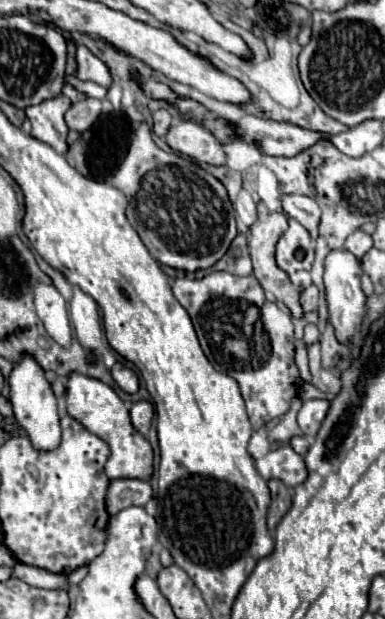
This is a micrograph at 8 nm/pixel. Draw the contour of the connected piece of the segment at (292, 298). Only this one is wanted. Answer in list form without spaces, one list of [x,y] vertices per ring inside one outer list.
[[[258,204],[258,220],[250,226],[250,242],[248,242],[248,250],[250,250],[250,258],[252,258],[252,264],[254,264],[254,276],[258,278],[260,286],[264,288],[266,296],[270,298],[278,298],[280,302],[284,302],[292,316],[294,318],[300,318],[302,316],[302,306],[298,302],[298,290],[292,286],[288,274],[284,270],[278,268],[276,260],[274,260],[274,248],[276,248],[276,242],[278,238],[286,232],[286,226],[288,226],[288,218],[284,214],[278,214],[278,212],[272,212],[266,208],[266,204]]]

